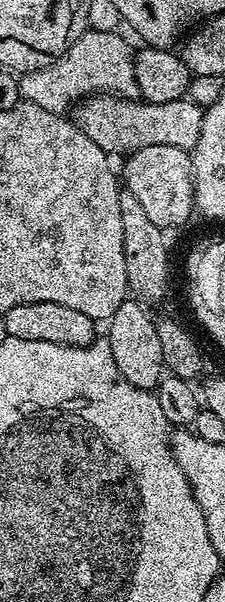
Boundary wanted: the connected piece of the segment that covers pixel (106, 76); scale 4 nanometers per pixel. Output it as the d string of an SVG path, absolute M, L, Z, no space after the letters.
M89 28L72 44L70 51L62 55L62 59L50 67L30 71L19 78L21 98L61 115L67 114L70 107L92 94L109 93L123 98L135 98L138 90L134 75L134 49L128 46L126 38L119 35L116 31Z

